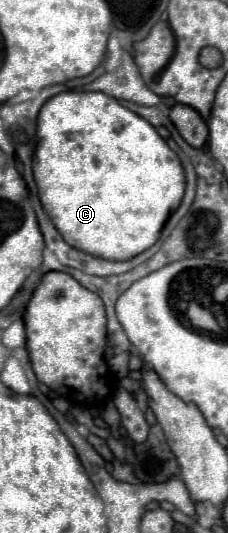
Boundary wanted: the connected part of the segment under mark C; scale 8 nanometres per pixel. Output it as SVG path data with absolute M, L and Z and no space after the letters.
M62 92L42 106L36 136L34 180L38 196L44 212L70 246L104 260L130 260L160 238L168 216L182 202L184 168L150 122L104 92Z

